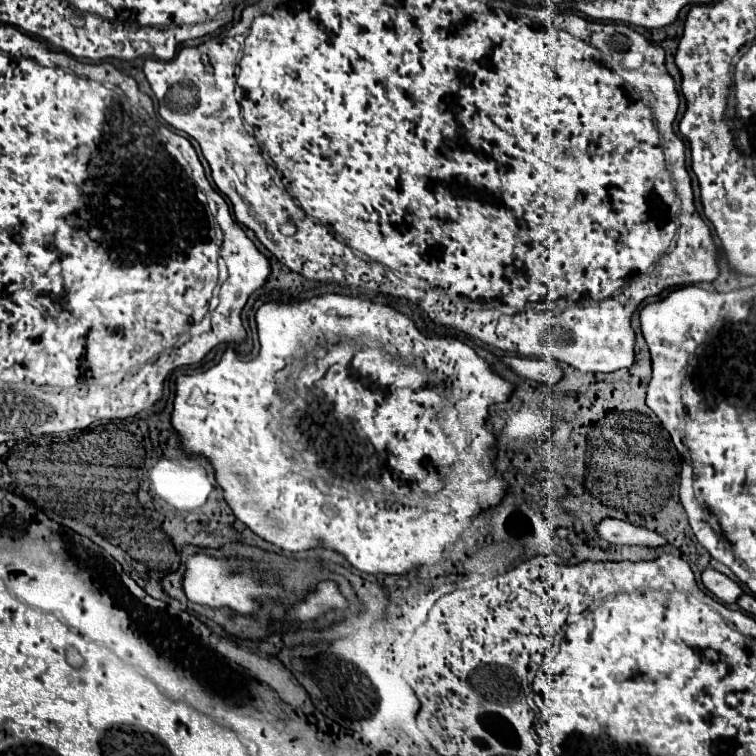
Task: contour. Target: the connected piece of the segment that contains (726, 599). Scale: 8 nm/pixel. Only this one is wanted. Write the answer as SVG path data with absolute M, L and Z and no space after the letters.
M706 569L702 573L702 583L722 603L736 603L738 597L742 595L742 589L738 587L738 583L734 583L732 579L728 579L726 575L722 575L722 573L714 571L714 569Z

